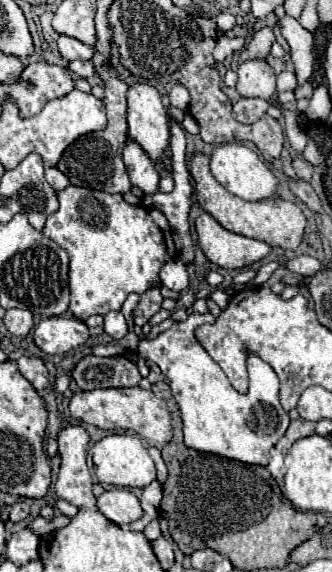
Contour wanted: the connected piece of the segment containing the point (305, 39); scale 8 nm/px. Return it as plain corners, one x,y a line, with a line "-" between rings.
284,16
278,20
282,36
288,40
292,48
292,60
296,66
296,76
298,76
298,86
302,86
310,76
312,76
312,34
300,26
300,22
292,16

